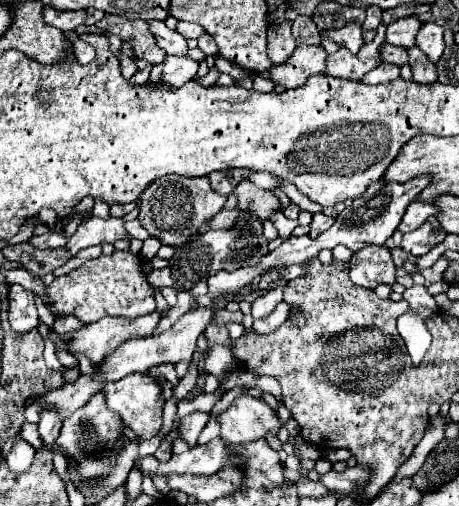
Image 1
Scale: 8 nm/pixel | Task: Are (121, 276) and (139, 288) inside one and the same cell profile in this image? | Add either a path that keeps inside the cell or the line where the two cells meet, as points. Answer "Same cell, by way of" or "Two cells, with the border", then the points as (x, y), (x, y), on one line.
Same cell, by way of (138, 286)

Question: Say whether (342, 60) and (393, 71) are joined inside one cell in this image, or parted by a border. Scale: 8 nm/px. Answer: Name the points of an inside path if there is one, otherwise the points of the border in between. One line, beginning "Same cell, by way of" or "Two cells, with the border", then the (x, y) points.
Two cells, with the border (361, 81), (361, 79), (363, 79), (363, 77), (367, 73), (369, 73), (369, 71), (375, 69), (375, 67), (382, 62)

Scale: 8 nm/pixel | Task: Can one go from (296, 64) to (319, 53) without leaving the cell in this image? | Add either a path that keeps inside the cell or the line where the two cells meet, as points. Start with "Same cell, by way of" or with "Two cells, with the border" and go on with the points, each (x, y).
Same cell, by way of (309, 63)

